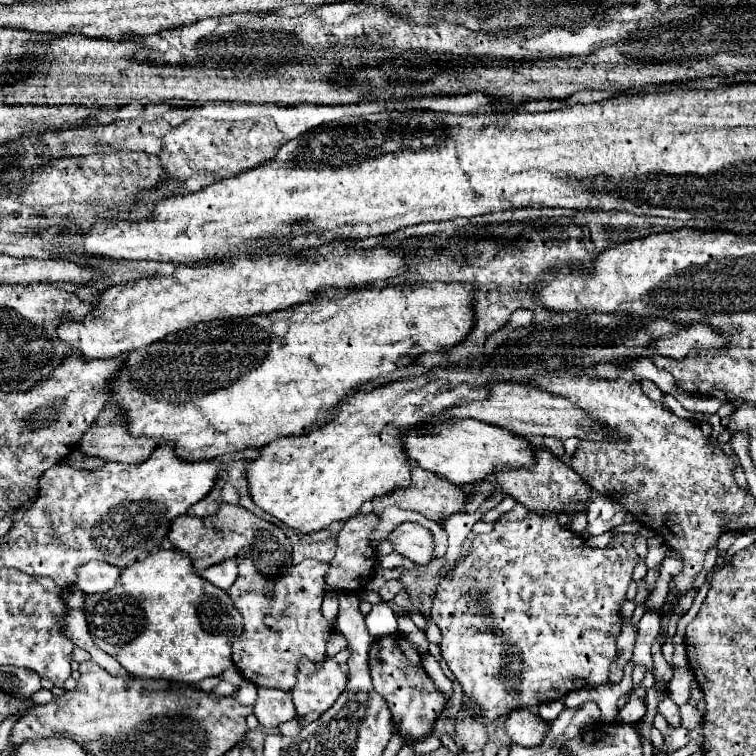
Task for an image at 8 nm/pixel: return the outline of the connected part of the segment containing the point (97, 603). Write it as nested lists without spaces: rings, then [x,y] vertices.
[[[163,549],[129,565],[111,591],[87,595],[83,609],[93,641],[133,677],[189,685],[233,665],[231,643],[243,625],[229,593],[195,575],[189,555],[179,549]]]

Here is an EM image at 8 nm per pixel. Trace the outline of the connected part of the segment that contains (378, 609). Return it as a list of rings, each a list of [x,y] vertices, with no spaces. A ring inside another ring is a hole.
[[[375,603],[371,607],[371,611],[365,615],[365,625],[367,625],[367,631],[371,633],[371,637],[391,635],[391,633],[399,631],[397,617],[389,603]]]

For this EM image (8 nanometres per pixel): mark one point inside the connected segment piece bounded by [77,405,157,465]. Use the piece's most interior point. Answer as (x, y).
(107, 439)

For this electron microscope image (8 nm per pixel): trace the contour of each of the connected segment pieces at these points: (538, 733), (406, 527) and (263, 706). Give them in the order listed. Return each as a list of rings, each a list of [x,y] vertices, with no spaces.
[[[515,709],[505,719],[505,733],[511,737],[513,743],[521,747],[535,747],[543,741],[547,725],[531,711]]]
[[[401,523],[395,527],[395,531],[389,535],[389,539],[395,545],[395,551],[409,557],[415,565],[429,565],[435,549],[433,533],[417,523]]]
[[[259,687],[259,697],[253,707],[253,713],[263,727],[277,727],[283,721],[293,719],[295,707],[293,707],[291,693]]]

